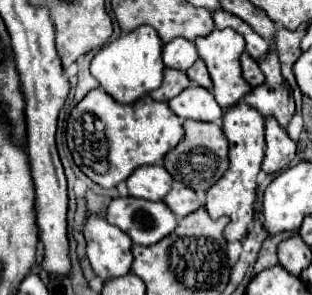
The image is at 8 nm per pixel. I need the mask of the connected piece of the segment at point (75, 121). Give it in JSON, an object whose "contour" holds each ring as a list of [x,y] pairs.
{"contour":[[[92,89],[72,109],[66,127],[66,143],[74,163],[86,177],[104,189],[112,189],[120,181],[126,181],[132,171],[142,165],[160,163],[182,137],[182,121],[172,113],[168,103],[144,95],[132,105],[118,105],[102,89]]]}

